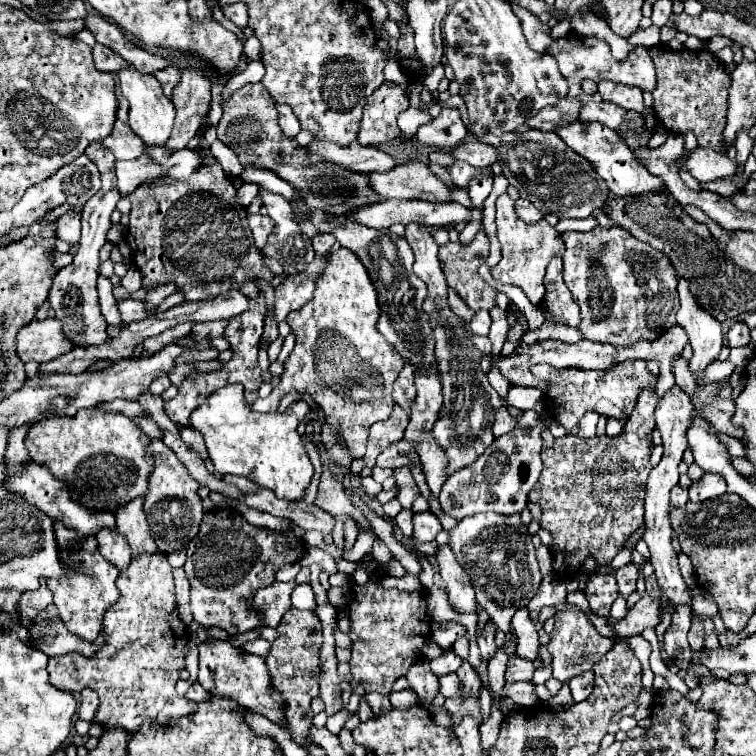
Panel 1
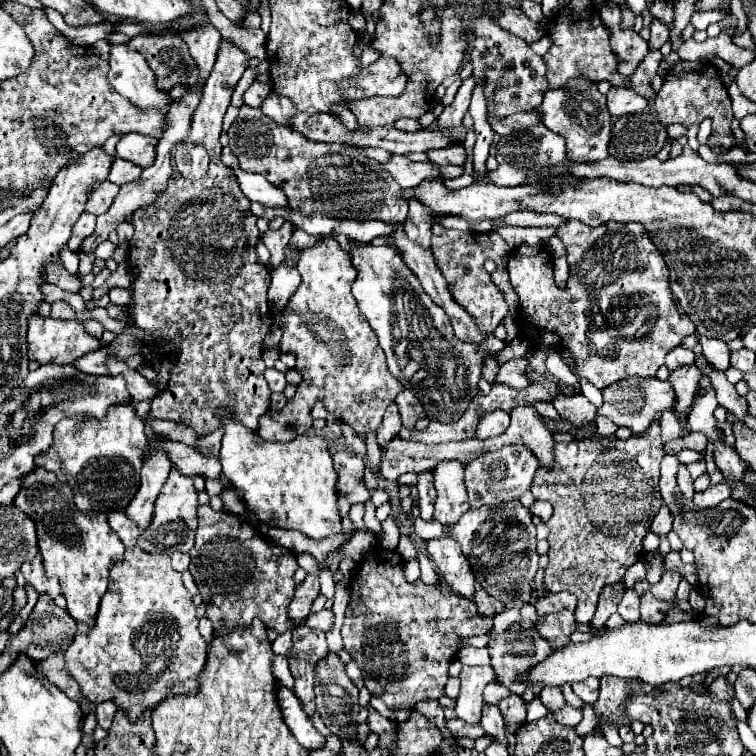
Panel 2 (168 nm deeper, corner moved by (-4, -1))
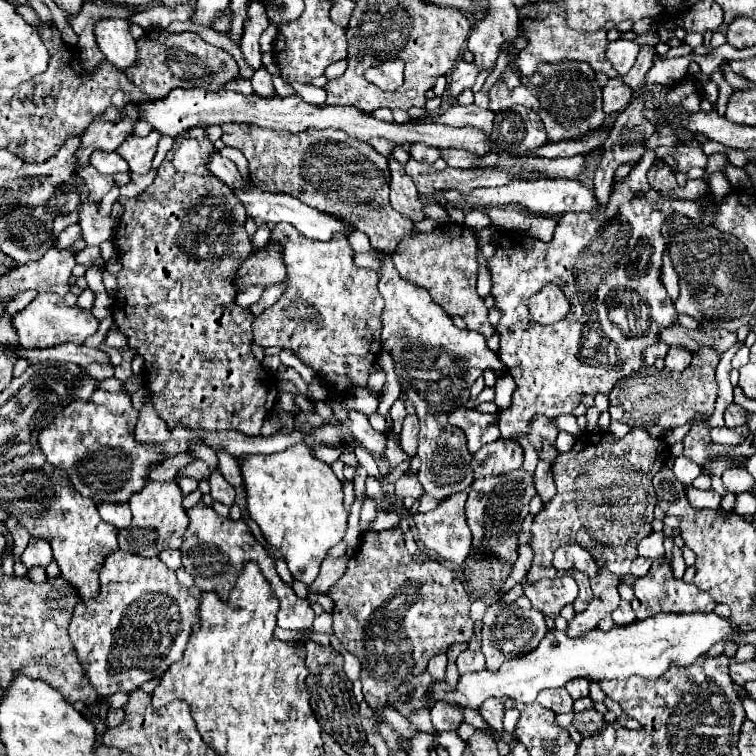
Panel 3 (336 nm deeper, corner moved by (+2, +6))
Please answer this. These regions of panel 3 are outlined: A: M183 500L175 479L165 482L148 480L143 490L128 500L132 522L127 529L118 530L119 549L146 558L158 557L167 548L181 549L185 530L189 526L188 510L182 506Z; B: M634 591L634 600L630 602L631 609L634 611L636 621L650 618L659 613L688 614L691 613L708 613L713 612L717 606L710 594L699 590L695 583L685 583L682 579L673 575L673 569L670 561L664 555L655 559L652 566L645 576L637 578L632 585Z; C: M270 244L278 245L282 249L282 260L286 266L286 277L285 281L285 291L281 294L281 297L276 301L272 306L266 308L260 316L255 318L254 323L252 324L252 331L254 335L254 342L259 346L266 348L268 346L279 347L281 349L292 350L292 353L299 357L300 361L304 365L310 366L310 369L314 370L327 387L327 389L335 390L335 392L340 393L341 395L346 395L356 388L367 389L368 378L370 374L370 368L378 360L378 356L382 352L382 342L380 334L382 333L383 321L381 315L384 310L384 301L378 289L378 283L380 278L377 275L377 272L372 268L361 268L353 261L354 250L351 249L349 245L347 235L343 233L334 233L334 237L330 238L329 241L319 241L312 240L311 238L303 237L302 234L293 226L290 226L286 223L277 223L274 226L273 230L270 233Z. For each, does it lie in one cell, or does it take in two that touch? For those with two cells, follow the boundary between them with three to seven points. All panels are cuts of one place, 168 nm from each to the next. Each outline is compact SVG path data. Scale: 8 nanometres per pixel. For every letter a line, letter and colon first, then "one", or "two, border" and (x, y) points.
A: one
B: one
C: one

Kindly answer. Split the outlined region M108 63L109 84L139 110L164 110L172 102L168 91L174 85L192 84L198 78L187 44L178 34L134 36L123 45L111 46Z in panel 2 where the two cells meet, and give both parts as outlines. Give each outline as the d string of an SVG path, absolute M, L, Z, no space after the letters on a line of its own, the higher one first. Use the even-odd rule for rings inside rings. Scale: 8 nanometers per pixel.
M178 34L137 35L124 45L138 51L147 60L162 92L172 90L176 84L192 84L198 78L187 44Z
M124 44L111 46L108 63L109 84L130 104L139 110L164 110L170 106L171 96L157 87L155 73L138 51Z

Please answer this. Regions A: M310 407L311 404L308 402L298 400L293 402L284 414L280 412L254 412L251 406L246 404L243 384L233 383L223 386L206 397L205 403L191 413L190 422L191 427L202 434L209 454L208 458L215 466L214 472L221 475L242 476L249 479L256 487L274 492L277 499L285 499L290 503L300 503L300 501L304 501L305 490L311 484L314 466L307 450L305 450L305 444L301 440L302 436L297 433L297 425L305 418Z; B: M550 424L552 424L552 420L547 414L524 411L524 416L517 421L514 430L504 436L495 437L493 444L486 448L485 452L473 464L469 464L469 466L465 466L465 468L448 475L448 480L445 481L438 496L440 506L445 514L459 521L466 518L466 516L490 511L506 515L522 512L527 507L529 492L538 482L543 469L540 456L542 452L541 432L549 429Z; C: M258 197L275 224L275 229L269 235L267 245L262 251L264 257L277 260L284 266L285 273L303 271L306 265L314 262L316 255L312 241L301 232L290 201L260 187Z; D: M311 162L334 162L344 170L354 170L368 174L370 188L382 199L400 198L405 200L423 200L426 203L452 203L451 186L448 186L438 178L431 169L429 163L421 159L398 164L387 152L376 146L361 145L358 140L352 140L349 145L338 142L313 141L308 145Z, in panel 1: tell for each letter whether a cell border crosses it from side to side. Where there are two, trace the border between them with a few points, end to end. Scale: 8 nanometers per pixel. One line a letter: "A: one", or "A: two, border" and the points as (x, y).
A: one
B: one
C: one
D: two, border (398, 166), (388, 171), (374, 171), (368, 174)

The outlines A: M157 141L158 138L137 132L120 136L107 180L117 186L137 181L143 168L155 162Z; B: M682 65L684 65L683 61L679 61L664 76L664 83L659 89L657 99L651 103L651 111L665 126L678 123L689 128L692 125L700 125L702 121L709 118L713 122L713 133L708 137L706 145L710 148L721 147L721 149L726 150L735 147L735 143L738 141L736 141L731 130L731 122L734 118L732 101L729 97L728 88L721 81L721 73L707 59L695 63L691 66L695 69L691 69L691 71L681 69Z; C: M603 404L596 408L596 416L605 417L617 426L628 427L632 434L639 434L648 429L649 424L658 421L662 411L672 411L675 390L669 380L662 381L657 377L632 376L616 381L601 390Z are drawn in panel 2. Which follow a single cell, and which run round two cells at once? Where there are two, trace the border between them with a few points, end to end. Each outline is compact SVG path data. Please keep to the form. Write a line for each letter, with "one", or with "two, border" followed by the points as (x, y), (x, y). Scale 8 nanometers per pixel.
A: two, border (116, 157), (119, 156), (130, 160), (142, 168)
B: one
C: one

